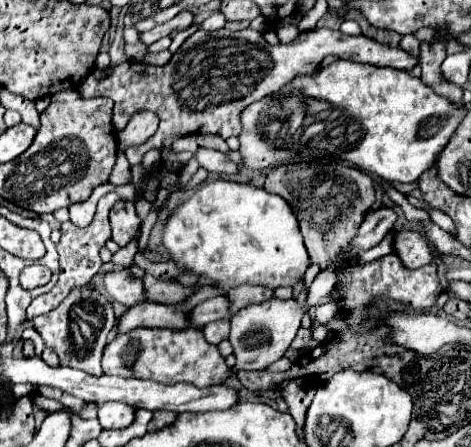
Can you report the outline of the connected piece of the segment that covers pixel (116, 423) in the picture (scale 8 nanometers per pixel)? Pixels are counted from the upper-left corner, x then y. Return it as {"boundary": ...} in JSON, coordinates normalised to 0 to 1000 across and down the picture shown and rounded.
{"boundary":[[[219,902],[210,911],[210,946],[219,960],[257,960],[282,946],[287,915],[265,902]]]}

